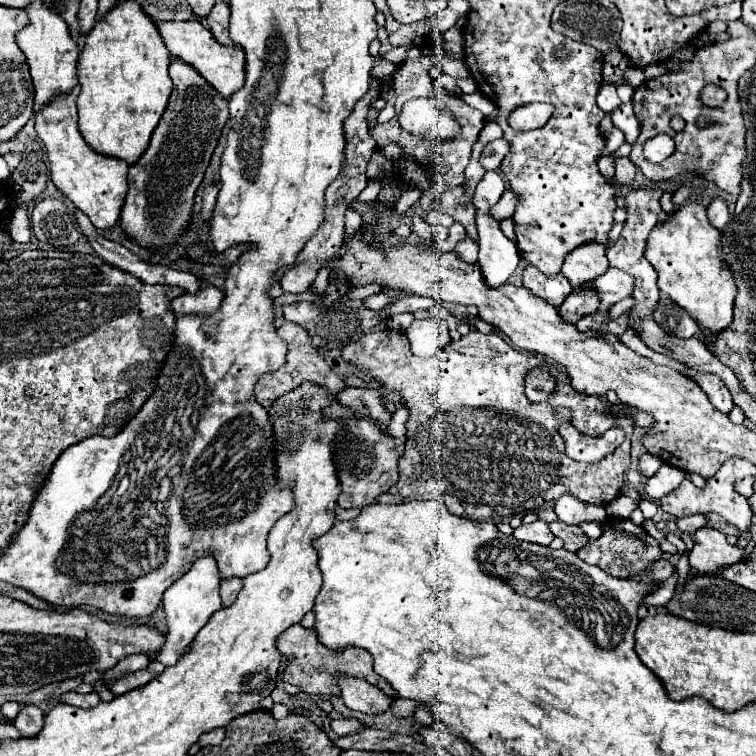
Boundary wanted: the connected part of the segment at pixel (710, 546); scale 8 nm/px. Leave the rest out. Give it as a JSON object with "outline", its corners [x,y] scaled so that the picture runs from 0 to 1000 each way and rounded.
{"outline":[[[925,698],[917,704],[917,728],[911,733],[911,749],[922,757],[943,759],[948,751],[959,746],[972,746],[983,741],[983,728],[964,720],[959,709],[946,698]]]}

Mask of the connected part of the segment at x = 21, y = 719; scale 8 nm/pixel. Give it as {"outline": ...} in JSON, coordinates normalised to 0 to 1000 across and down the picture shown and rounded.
{"outline":[[[28,931],[17,958],[30,974],[46,974],[57,960],[57,939],[46,931]]]}

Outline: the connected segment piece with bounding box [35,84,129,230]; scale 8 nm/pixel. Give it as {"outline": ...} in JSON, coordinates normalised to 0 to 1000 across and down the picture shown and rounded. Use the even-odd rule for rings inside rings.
{"outline":[[[104,111],[86,124],[75,124],[67,130],[60,143],[46,148],[46,172],[52,185],[62,196],[65,225],[70,243],[110,280],[118,286],[126,302],[147,302],[163,275],[168,257],[168,225],[165,212],[144,209],[118,196],[102,169],[102,140],[99,130],[104,124]]]}

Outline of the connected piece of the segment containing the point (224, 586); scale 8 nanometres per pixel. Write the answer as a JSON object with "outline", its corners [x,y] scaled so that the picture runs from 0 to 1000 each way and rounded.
{"outline":[[[298,765],[298,767],[292,767],[292,794],[295,794],[295,802],[303,802],[313,791],[319,775],[321,775],[319,765]]]}

